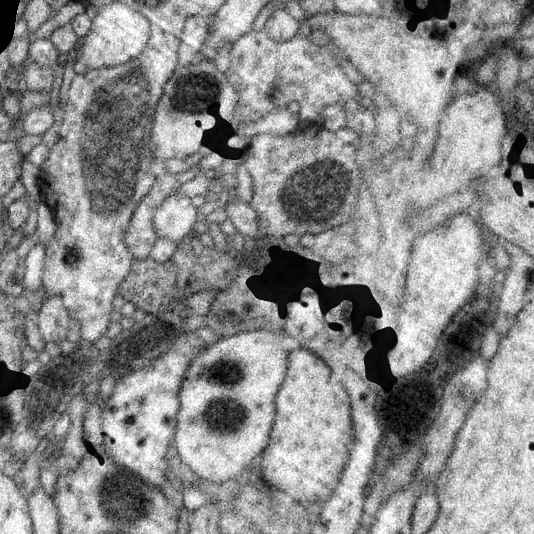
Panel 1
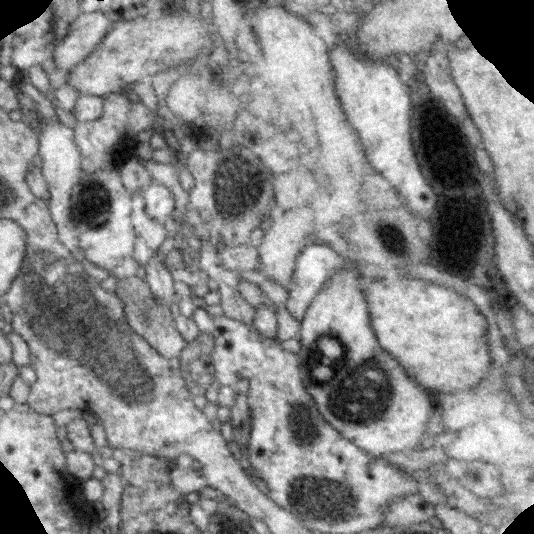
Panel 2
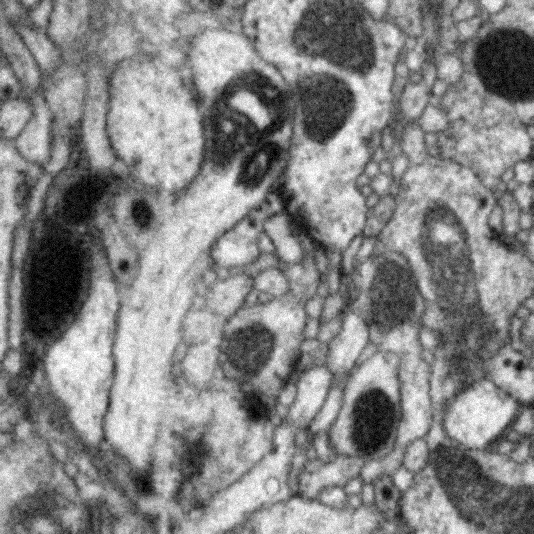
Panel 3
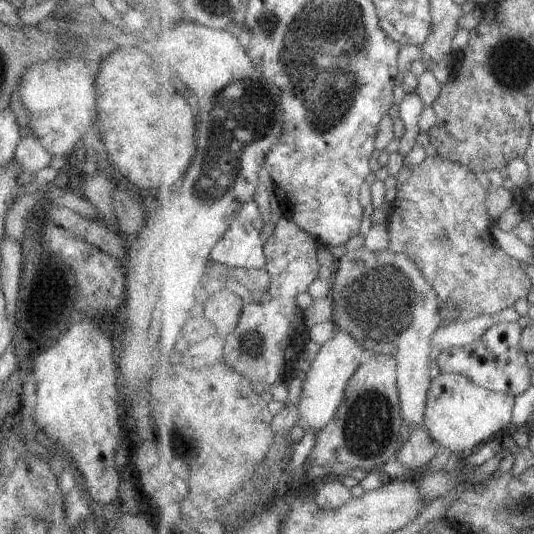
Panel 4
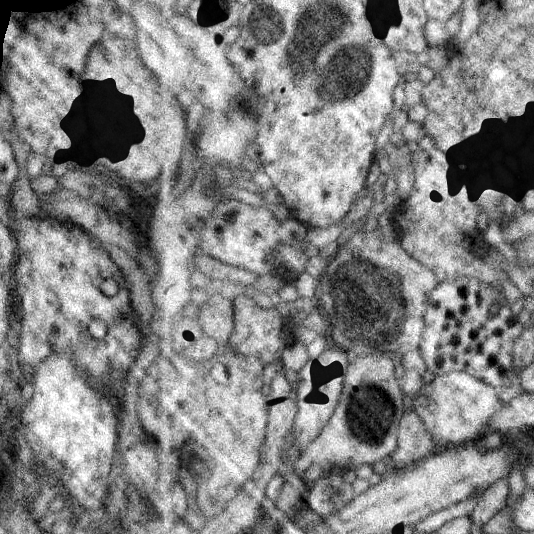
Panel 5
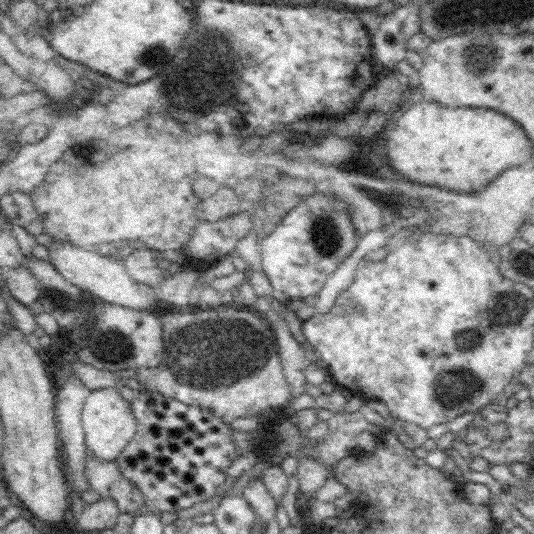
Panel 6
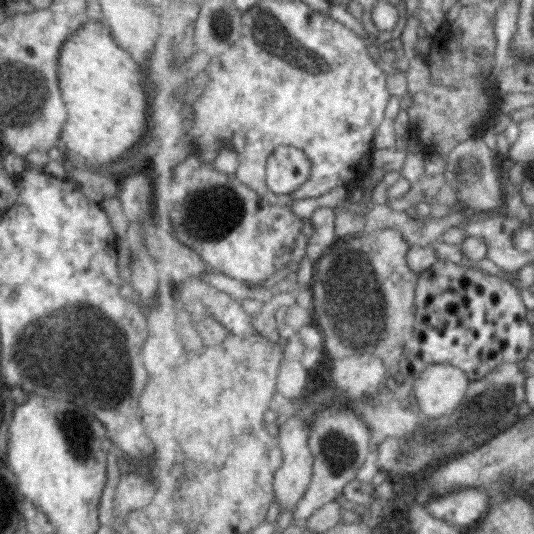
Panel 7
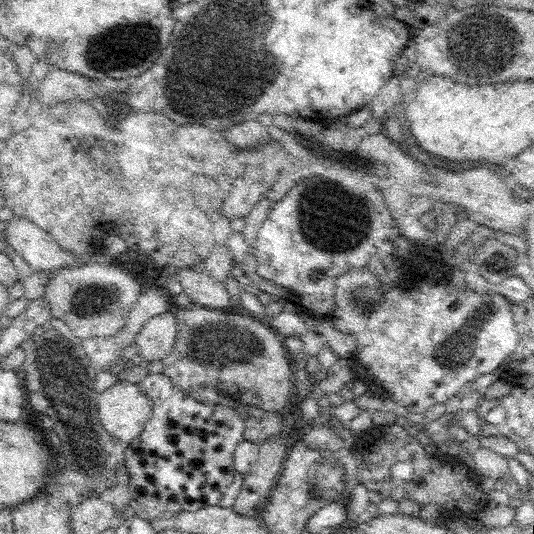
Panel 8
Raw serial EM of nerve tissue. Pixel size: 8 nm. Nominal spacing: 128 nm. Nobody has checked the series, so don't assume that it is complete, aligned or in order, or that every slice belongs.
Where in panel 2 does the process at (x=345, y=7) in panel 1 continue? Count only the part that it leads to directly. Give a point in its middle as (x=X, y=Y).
(x=87, y=29)

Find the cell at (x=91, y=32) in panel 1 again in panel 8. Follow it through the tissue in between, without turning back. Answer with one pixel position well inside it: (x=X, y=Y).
(x=123, y=409)

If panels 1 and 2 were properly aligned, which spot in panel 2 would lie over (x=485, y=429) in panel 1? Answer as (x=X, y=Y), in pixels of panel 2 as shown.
(x=528, y=193)

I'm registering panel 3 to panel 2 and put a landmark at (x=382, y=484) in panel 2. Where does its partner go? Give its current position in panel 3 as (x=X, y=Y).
(x=283, y=22)

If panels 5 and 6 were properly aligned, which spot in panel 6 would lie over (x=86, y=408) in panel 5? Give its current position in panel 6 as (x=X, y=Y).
(x=161, y=64)

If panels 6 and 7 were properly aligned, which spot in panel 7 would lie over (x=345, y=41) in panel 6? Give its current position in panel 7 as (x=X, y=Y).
(x=31, y=231)

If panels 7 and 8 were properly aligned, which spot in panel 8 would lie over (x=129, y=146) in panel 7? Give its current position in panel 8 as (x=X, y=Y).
(x=410, y=152)

